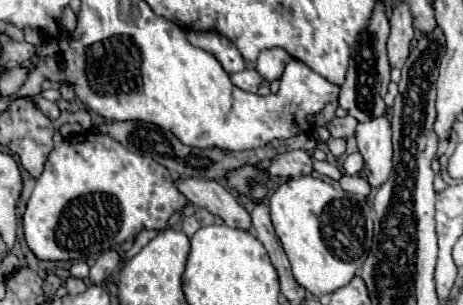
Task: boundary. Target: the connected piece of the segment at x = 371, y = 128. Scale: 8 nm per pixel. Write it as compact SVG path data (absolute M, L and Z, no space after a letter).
M385 116L357 124L357 144L365 160L365 174L371 186L381 186L389 178L391 166L391 124Z

